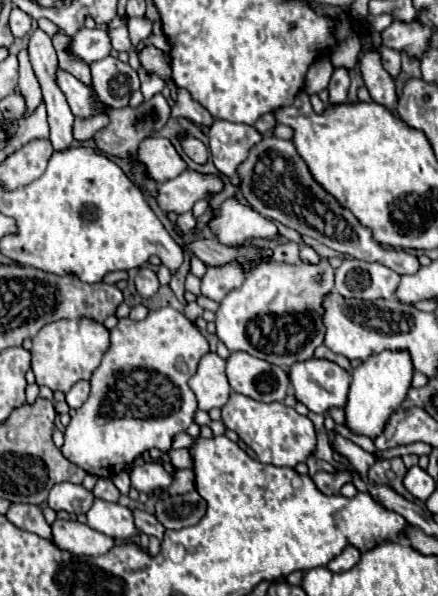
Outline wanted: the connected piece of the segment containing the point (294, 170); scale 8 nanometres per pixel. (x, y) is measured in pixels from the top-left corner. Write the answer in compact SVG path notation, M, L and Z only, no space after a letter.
M264 136L252 152L248 152L246 160L236 168L240 176L240 190L250 208L256 208L262 216L276 224L284 224L286 228L292 228L300 232L302 236L310 236L324 246L342 252L350 258L364 260L364 262L378 262L388 268L392 268L396 274L414 274L420 264L418 258L394 248L384 248L372 238L372 230L364 228L352 212L348 212L332 194L324 192L316 180L312 180L312 172L308 172L308 166L304 160L300 160L300 154L296 152L296 146L290 140L282 140L276 136Z

